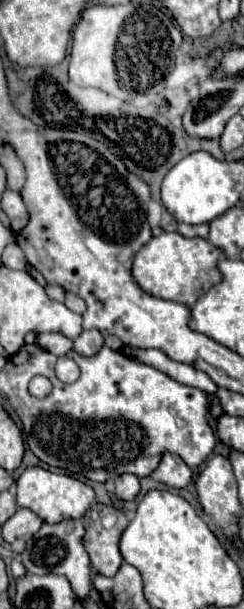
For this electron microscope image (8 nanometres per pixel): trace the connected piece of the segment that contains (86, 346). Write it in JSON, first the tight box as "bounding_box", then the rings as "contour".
{"bounding_box":[75,329,103,357],"contour":[[[95,329],[93,331],[83,331],[81,337],[75,339],[75,351],[79,355],[85,355],[85,357],[95,355],[101,347],[103,347],[103,335]]]}

